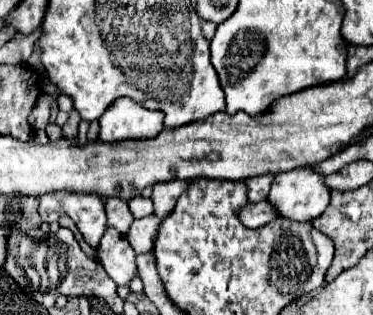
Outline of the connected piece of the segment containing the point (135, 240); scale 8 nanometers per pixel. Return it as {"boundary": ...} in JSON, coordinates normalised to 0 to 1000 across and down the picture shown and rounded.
{"boundary":[[[399,683],[389,695],[362,695],[346,740],[340,740],[340,765],[357,784],[357,797],[373,803],[394,803],[410,790],[416,752],[421,752],[421,727],[432,714],[432,695],[416,683]]]}

